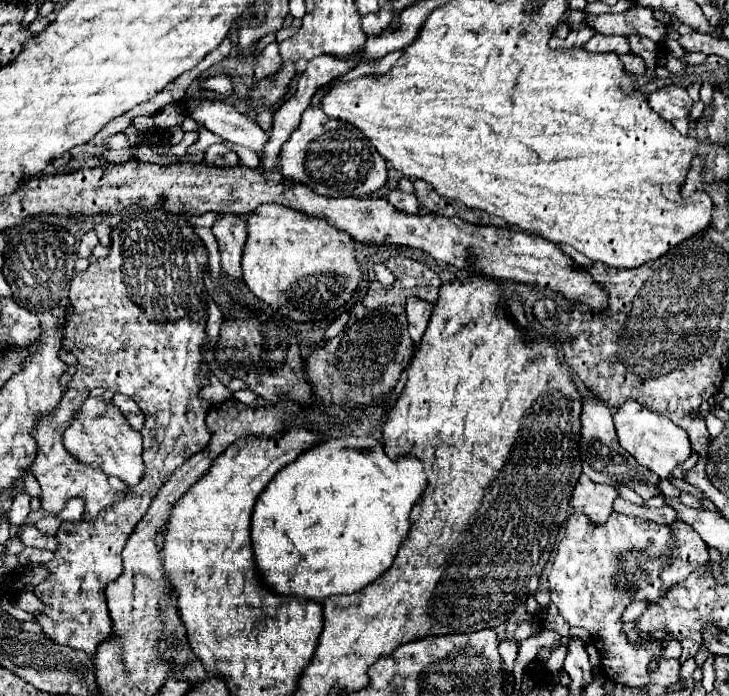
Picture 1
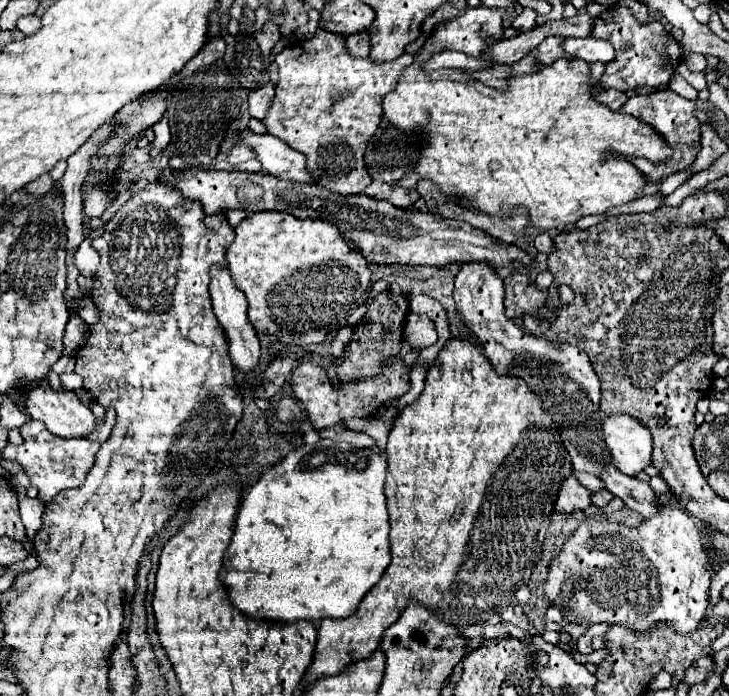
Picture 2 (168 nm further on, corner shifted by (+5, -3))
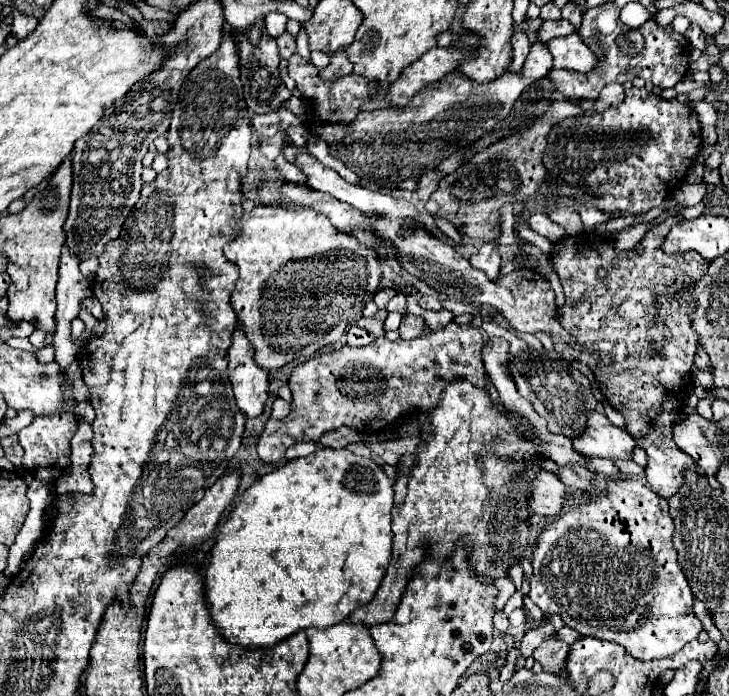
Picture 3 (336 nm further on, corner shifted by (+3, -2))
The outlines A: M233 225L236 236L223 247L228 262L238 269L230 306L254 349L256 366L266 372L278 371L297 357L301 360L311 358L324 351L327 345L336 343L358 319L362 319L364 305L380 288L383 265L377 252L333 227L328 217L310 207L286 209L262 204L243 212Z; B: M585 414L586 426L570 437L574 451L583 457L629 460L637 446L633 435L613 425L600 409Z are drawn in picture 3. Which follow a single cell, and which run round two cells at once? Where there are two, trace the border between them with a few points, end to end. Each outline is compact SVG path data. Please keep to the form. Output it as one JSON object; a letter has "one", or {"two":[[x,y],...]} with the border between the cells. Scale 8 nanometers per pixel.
{"A":"one","B":"one"}

